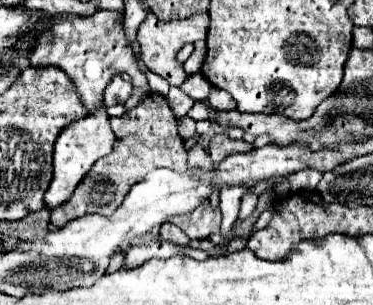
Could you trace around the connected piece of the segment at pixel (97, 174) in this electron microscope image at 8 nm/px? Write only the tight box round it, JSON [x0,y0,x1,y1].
[51,92,187,226]

